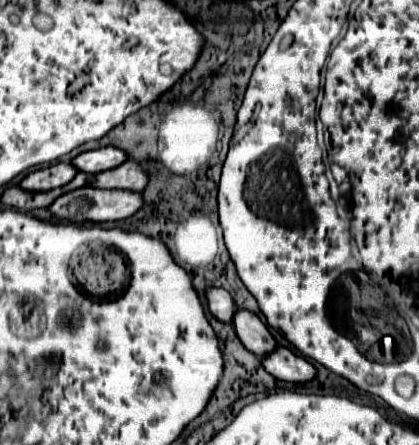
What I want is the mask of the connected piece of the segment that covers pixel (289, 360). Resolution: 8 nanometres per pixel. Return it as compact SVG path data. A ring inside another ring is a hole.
M278 348L274 354L262 360L264 368L278 380L308 382L316 376L316 368L302 356L292 354L288 348Z

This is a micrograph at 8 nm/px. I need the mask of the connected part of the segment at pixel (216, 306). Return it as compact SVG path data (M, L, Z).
M210 288L206 292L206 300L208 300L208 308L214 318L218 318L220 322L226 322L226 324L232 322L236 306L234 306L232 296L224 288Z

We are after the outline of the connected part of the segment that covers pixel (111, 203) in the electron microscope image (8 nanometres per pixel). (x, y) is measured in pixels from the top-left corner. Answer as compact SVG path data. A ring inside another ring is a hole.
M84 186L56 198L50 210L58 218L72 222L114 222L134 216L142 208L142 202L142 192Z

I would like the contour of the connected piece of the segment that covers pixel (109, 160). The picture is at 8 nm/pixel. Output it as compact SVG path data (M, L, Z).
M106 146L106 148L90 150L90 152L76 156L72 160L72 164L78 166L78 170L82 170L82 172L96 174L96 172L102 172L102 170L116 168L116 166L124 164L126 160L128 160L126 152L122 152L120 148L114 148L114 146Z

